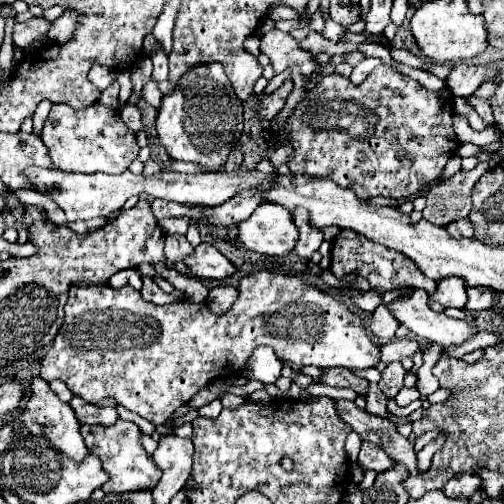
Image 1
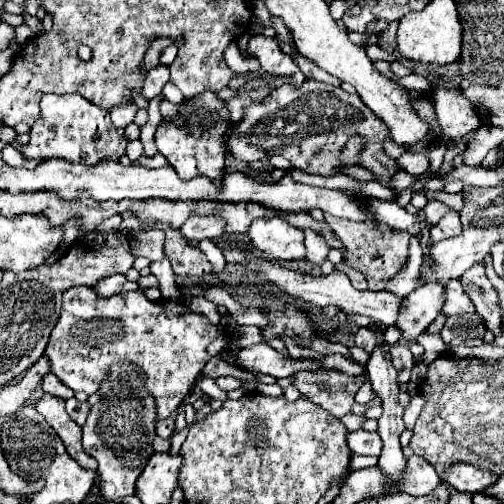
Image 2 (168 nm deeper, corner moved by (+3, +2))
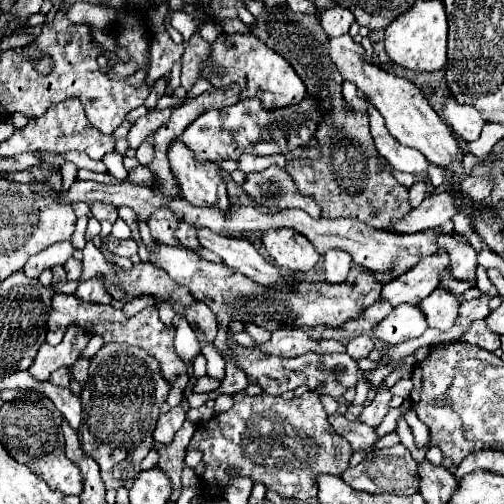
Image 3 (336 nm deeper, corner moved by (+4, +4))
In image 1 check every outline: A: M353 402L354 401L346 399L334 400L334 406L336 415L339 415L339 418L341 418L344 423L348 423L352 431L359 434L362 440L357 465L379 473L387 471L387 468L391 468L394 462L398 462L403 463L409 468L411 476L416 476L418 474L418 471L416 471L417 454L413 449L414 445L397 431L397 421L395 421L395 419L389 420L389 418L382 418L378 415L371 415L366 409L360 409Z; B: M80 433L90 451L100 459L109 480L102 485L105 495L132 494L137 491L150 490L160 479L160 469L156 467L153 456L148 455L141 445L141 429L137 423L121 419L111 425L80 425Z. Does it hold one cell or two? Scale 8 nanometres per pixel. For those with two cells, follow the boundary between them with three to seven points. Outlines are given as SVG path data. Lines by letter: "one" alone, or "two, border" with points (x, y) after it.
A: two, border (362, 440), (377, 444), (393, 462)
B: one

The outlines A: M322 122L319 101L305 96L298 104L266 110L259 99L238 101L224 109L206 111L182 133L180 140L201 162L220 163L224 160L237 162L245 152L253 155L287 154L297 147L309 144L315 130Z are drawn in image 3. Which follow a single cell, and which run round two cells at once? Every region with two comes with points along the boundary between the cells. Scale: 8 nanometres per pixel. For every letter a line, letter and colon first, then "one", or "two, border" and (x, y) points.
A: one

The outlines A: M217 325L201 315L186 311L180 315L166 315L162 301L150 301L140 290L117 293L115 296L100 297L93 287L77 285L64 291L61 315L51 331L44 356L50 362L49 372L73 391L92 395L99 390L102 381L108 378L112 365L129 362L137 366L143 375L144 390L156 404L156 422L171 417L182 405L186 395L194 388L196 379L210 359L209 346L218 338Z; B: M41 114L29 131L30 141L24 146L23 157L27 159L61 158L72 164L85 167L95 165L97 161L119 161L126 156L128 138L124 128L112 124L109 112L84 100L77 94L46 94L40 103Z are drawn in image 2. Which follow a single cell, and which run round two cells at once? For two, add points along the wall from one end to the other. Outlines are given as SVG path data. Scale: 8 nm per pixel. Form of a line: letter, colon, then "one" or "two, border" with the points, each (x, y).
A: one
B: one

